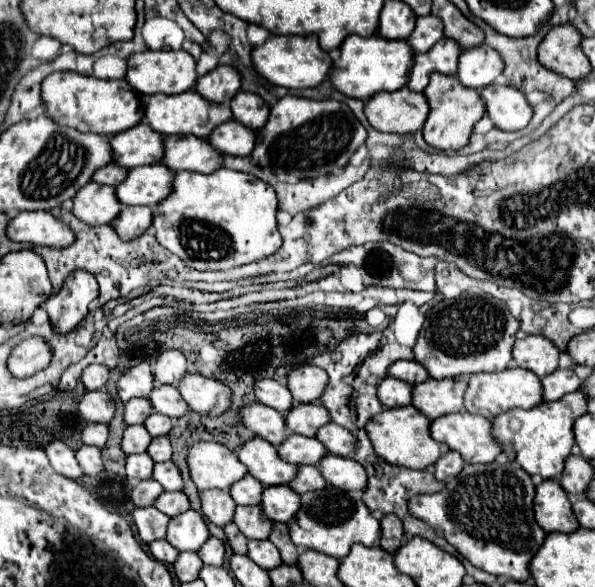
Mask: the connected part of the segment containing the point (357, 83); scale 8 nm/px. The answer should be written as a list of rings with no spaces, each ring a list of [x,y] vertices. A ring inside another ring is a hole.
[[[352,34],[340,46],[340,58],[334,62],[330,70],[330,80],[334,88],[350,98],[368,100],[376,92],[396,92],[408,84],[414,52],[408,40],[384,40],[382,36],[374,34],[370,38]]]

